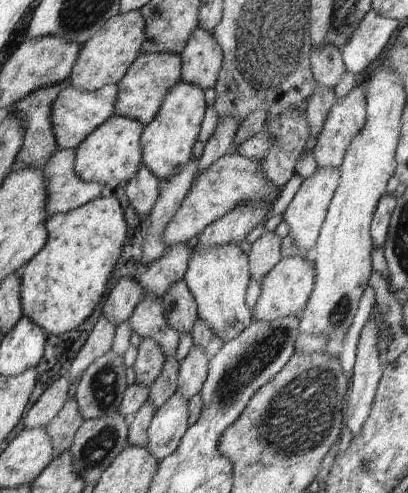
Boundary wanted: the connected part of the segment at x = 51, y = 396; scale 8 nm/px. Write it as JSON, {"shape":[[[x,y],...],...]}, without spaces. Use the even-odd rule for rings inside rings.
{"shape":[[[69,376],[58,378],[54,383],[51,383],[51,386],[41,394],[37,402],[27,412],[27,417],[24,418],[25,428],[45,428],[58,415],[68,399],[67,391],[70,383]]]}

